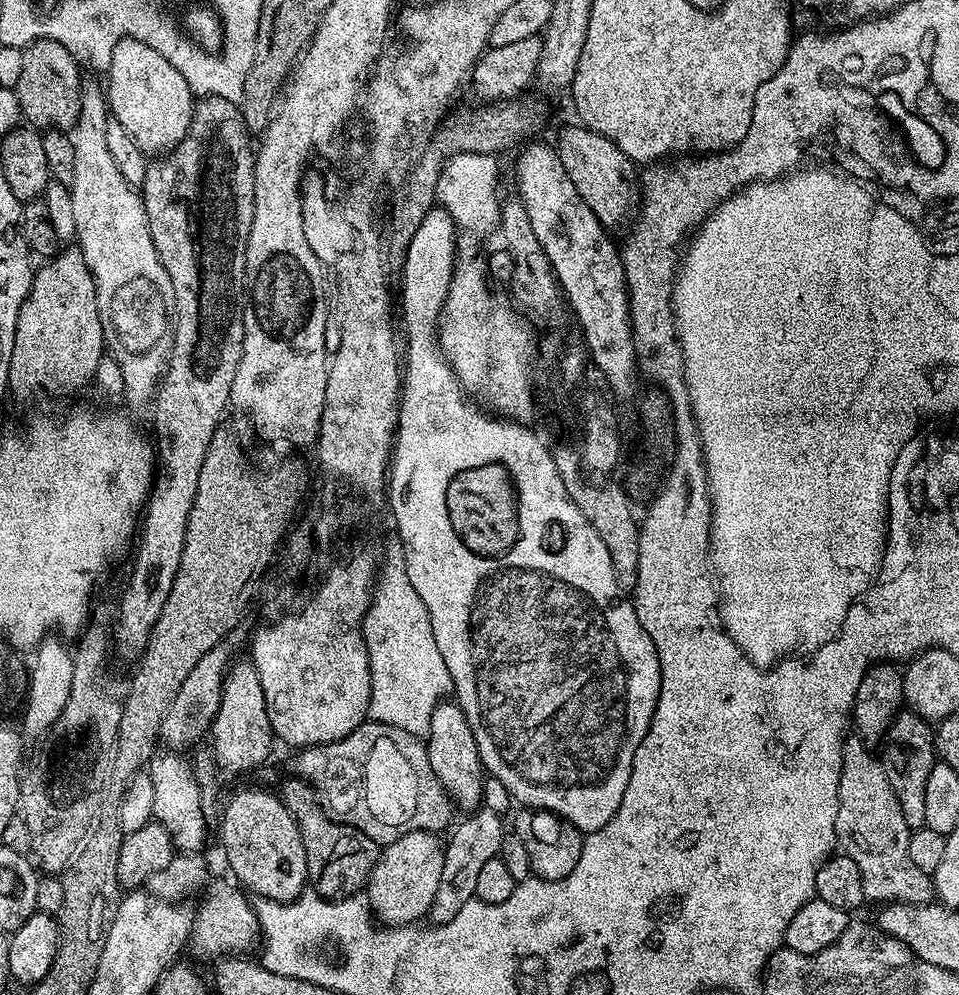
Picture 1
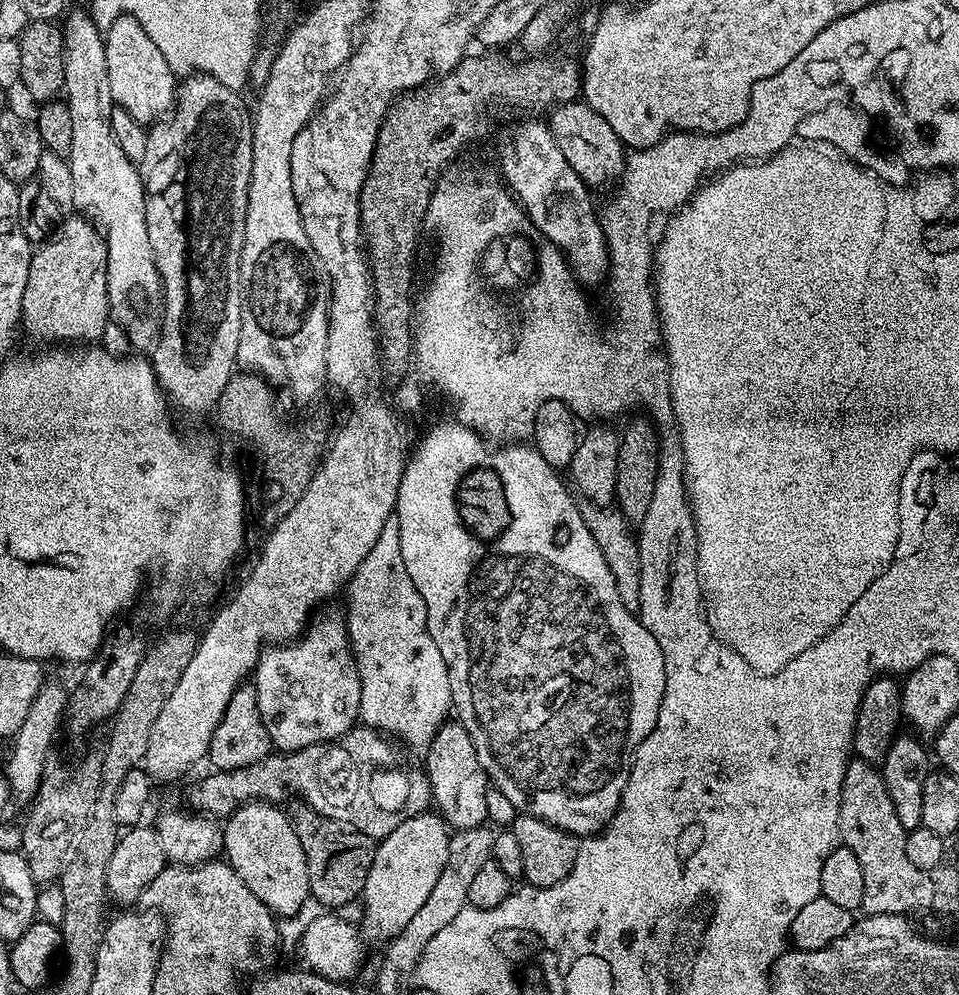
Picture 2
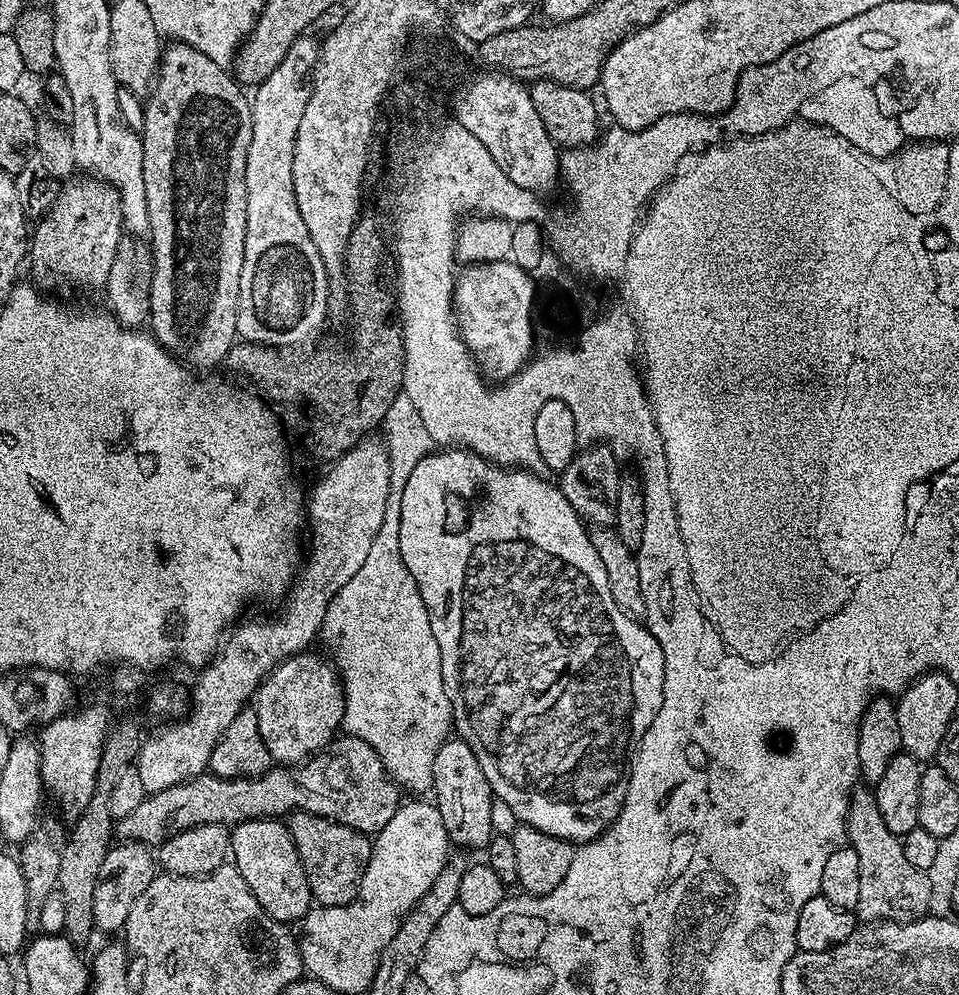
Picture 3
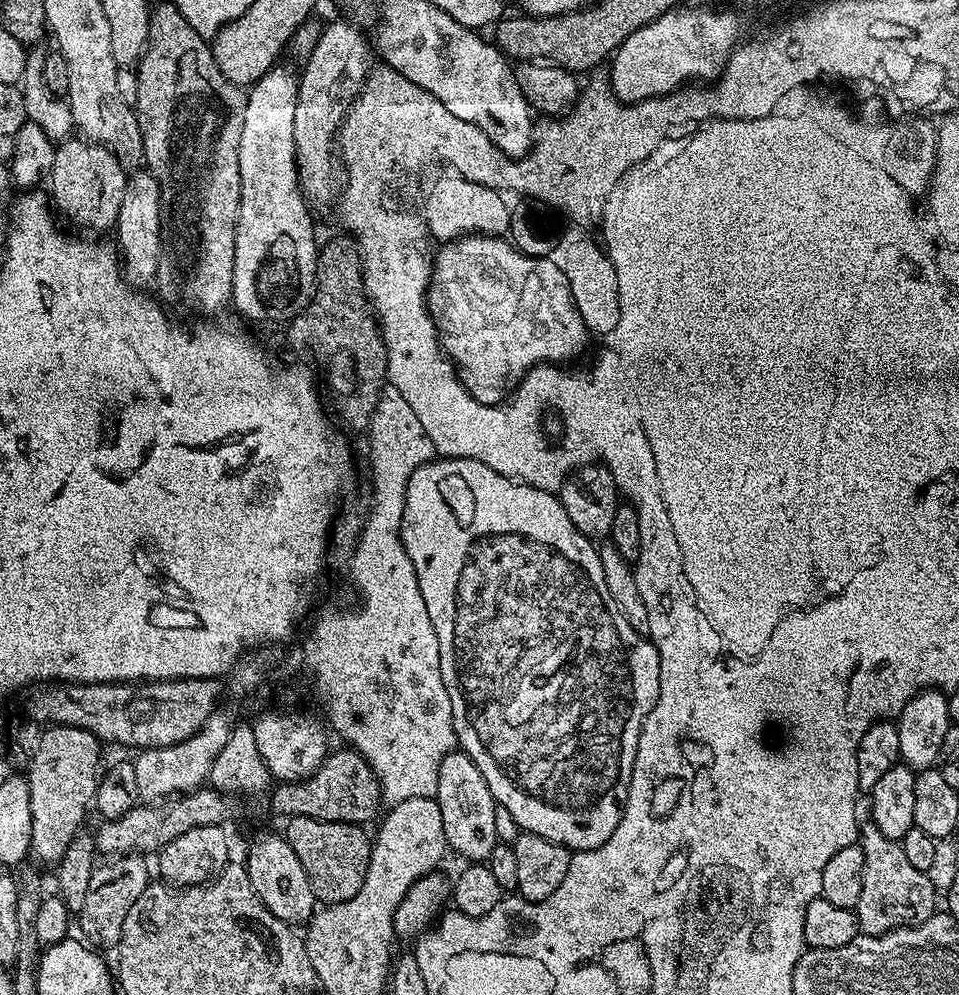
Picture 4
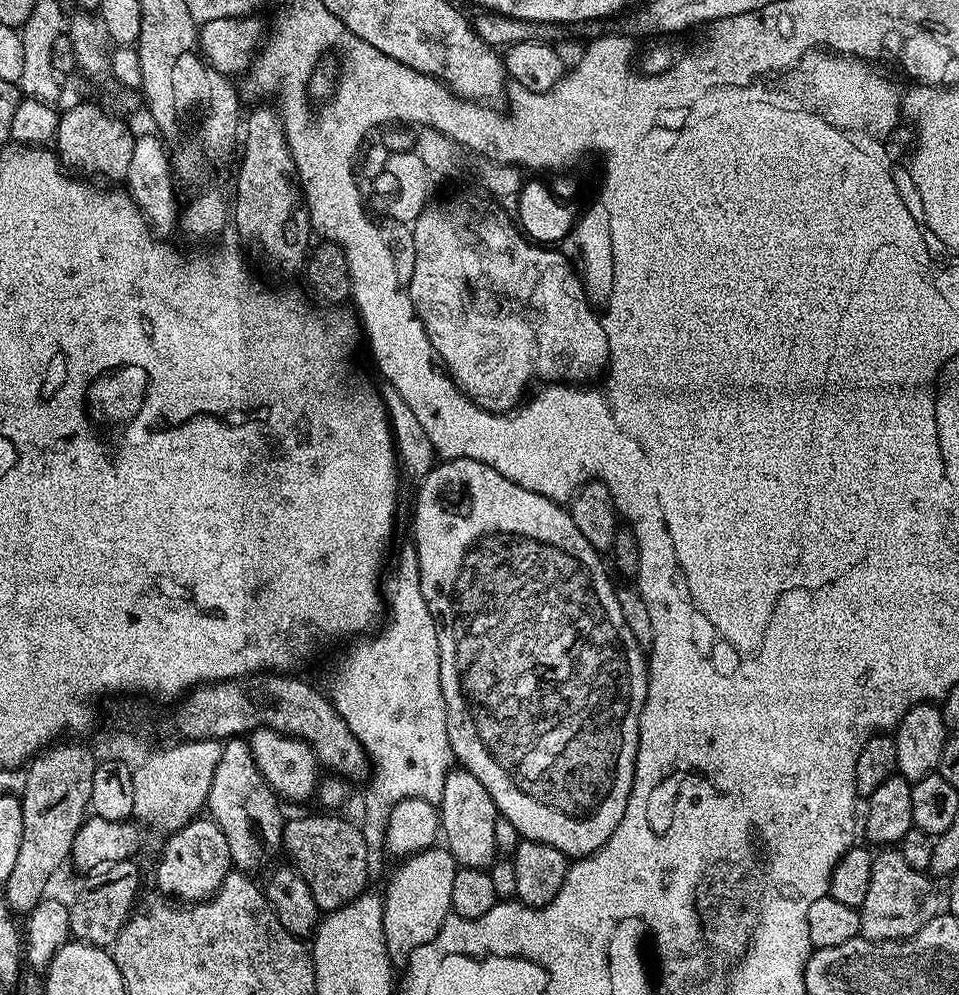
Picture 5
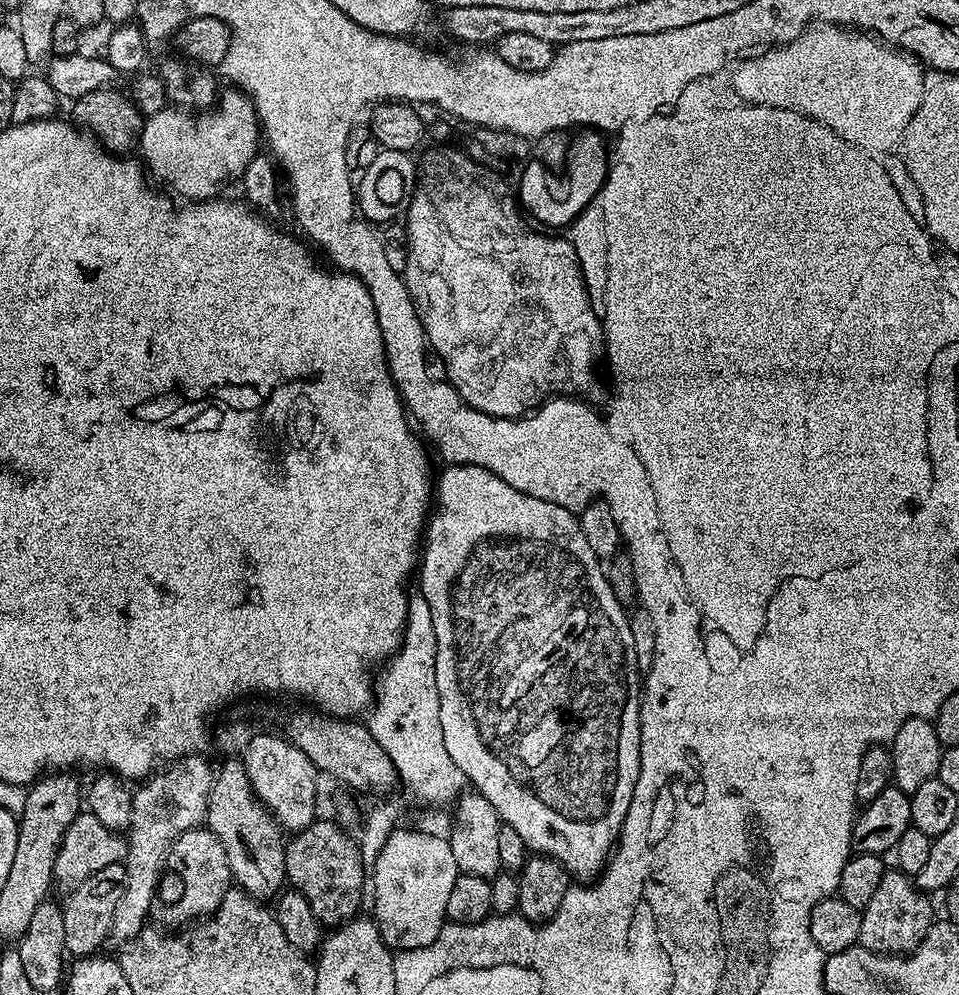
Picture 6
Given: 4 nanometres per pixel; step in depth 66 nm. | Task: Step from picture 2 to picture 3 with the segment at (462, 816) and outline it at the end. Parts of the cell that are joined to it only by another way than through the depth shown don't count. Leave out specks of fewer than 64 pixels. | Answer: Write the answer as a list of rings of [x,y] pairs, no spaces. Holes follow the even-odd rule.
[[[449,738],[435,755],[433,766],[434,803],[442,814],[442,826],[446,826],[446,834],[453,845],[461,844],[464,848],[487,849],[494,835],[490,822],[490,806],[493,802],[492,787],[486,782],[486,774],[482,774],[482,766],[478,766],[478,758],[474,758],[474,750],[466,741]]]

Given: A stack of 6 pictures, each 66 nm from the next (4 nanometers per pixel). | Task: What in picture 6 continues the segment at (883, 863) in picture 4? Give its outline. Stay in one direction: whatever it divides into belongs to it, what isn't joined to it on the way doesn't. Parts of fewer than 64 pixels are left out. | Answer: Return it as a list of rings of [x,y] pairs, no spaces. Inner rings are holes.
[[[899,870],[885,871],[882,882],[878,882],[878,890],[874,890],[870,902],[866,902],[861,911],[859,947],[885,954],[912,952],[934,923],[932,904],[928,900],[931,900],[929,893],[920,891],[913,877]]]

